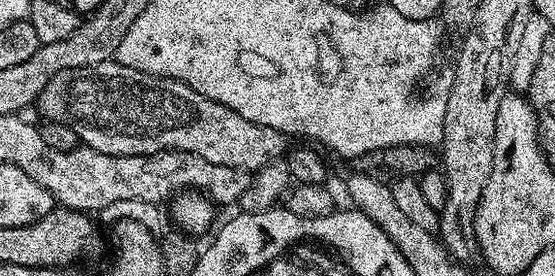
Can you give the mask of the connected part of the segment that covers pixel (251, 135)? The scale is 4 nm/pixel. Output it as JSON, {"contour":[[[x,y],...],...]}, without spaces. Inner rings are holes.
{"contour":[[[114,61],[106,63],[98,63],[92,67],[82,67],[81,69],[69,69],[54,75],[47,84],[37,100],[37,108],[44,116],[44,120],[52,123],[65,123],[69,127],[74,127],[75,131],[81,136],[86,146],[91,147],[95,151],[101,153],[109,153],[110,155],[152,155],[158,151],[188,151],[189,153],[197,153],[197,157],[205,157],[205,161],[213,161],[213,165],[229,165],[230,167],[241,167],[248,173],[254,173],[260,168],[271,164],[272,160],[282,160],[289,150],[288,136],[277,129],[269,129],[265,125],[257,125],[253,121],[249,121],[245,117],[241,117],[241,113],[237,113],[233,109],[229,109],[225,105],[221,105],[212,99],[206,99],[201,93],[197,93],[189,85],[185,85],[176,79],[164,79],[162,75],[150,75],[144,71],[137,69],[129,69],[129,65],[121,65]]]}

